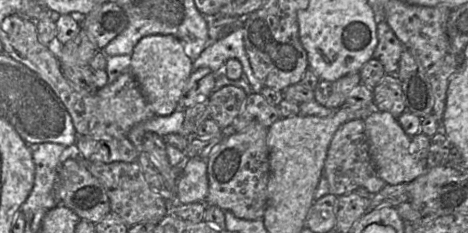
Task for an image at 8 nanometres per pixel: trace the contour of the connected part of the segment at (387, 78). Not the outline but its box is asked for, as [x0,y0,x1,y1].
[373,75,406,118]

